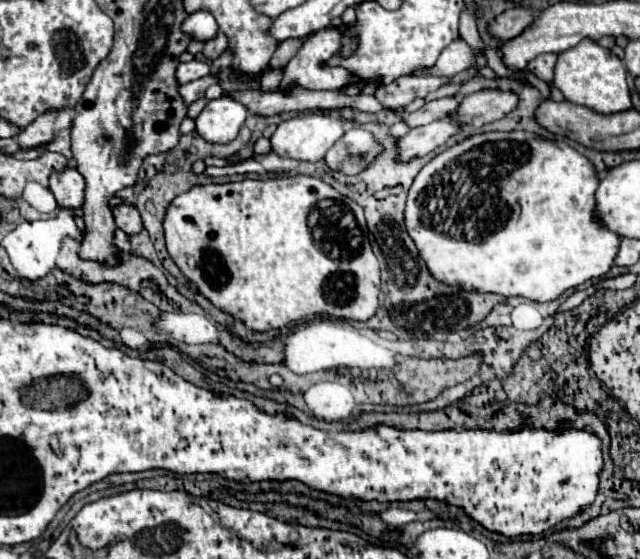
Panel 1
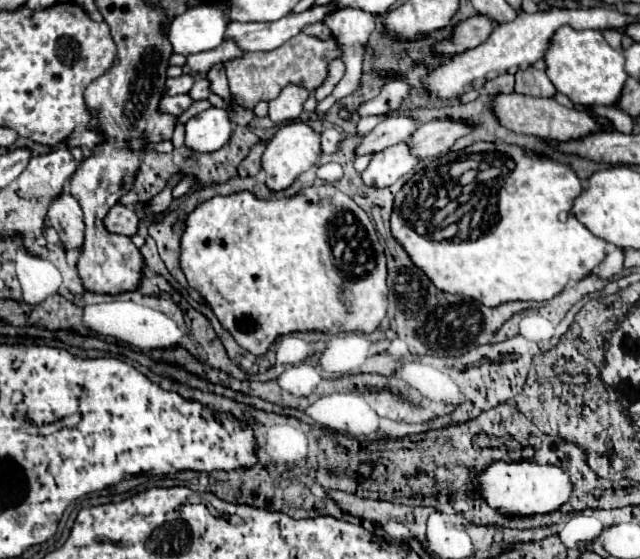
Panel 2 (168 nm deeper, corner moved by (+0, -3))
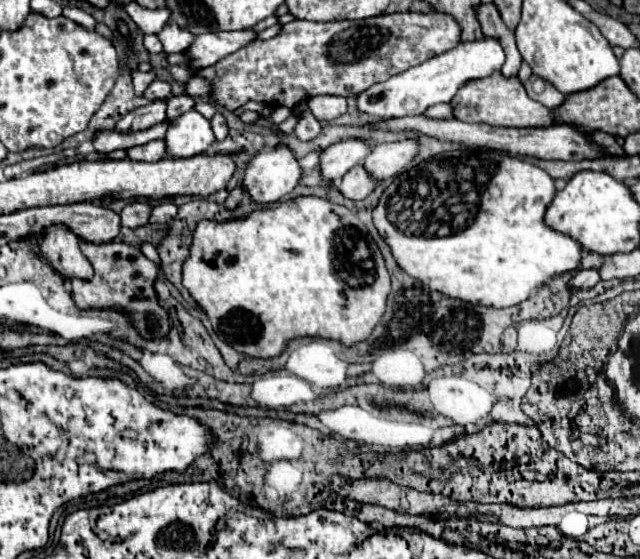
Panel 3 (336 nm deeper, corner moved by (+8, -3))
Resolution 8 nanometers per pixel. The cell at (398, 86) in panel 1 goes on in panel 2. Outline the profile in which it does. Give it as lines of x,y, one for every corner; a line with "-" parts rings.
391,81
391,83
385,83
381,87
381,93
369,101
369,103
363,103
359,107
359,115
365,117
365,115
383,115
383,113
389,113
389,111
395,111
403,105
403,101
409,97
409,91
411,91
411,85
409,83
403,83
403,81

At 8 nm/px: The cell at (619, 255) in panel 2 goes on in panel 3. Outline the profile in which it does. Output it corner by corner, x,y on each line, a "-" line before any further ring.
587,269
587,271
577,271
571,279
569,279
569,287
575,287
575,289
591,289
597,281
599,281
599,271
593,271
593,269

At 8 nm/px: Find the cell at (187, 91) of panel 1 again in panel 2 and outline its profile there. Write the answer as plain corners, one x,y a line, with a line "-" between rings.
181,93
181,95
175,95
175,97
163,97
161,103
159,103
159,109
161,109
163,113
171,113
171,115
179,117
179,115
185,113
191,105
193,105
191,95
189,95
189,93

